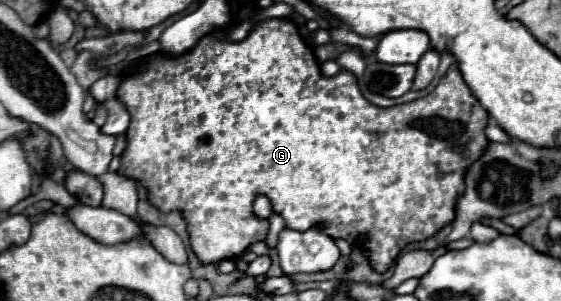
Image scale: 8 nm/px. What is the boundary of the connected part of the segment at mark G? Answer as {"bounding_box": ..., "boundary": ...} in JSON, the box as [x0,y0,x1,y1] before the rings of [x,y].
{"bounding_box":[117,18,487,274],"boundary":[[[275,18],[255,22],[253,28],[249,30],[247,38],[243,38],[241,42],[229,40],[227,28],[223,28],[223,30],[205,34],[195,44],[195,48],[191,48],[179,56],[169,56],[169,54],[159,52],[159,54],[143,58],[129,74],[121,74],[119,88],[117,88],[117,100],[127,108],[129,116],[131,116],[127,148],[121,154],[121,168],[117,170],[117,174],[131,178],[137,184],[141,184],[143,188],[147,188],[147,200],[153,202],[153,206],[157,206],[157,210],[161,210],[161,212],[181,210],[181,214],[185,214],[185,222],[189,222],[189,242],[191,242],[191,248],[201,264],[219,262],[225,258],[237,258],[251,244],[265,240],[269,230],[269,221],[261,220],[252,213],[253,200],[259,194],[263,194],[271,200],[275,214],[279,214],[285,220],[287,228],[305,230],[305,228],[311,228],[315,222],[325,222],[327,232],[333,238],[343,238],[351,244],[355,244],[359,238],[367,240],[363,244],[363,248],[369,250],[371,268],[375,272],[383,274],[383,270],[389,268],[397,260],[397,254],[401,254],[405,244],[425,240],[425,238],[433,236],[437,230],[441,230],[445,224],[453,222],[457,200],[465,190],[463,174],[487,146],[487,138],[483,132],[485,124],[487,124],[487,112],[477,102],[477,98],[471,94],[469,86],[463,82],[455,64],[441,78],[439,86],[425,98],[419,98],[419,100],[413,100],[407,104],[399,104],[399,106],[391,106],[391,108],[377,108],[361,96],[361,92],[357,88],[357,80],[351,72],[341,70],[333,78],[323,76],[315,62],[313,50],[303,42],[297,26],[291,20],[275,20]]]}

